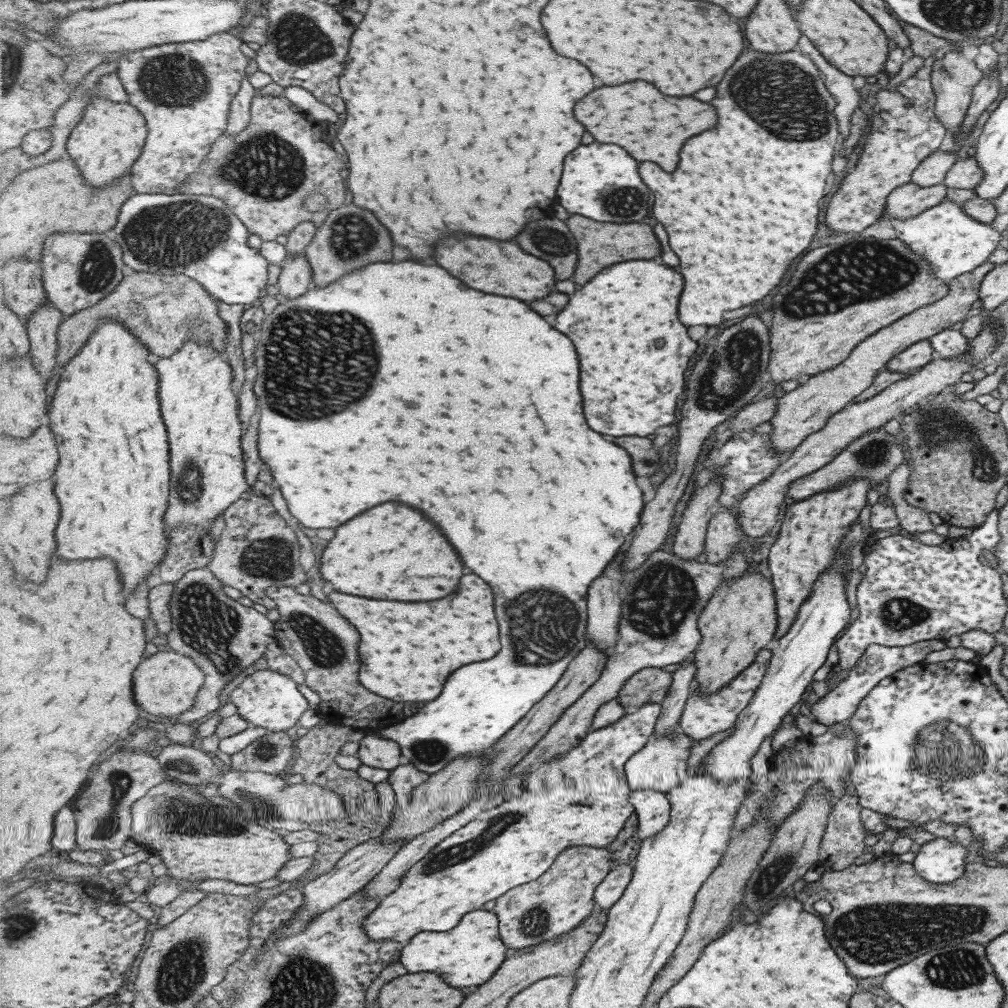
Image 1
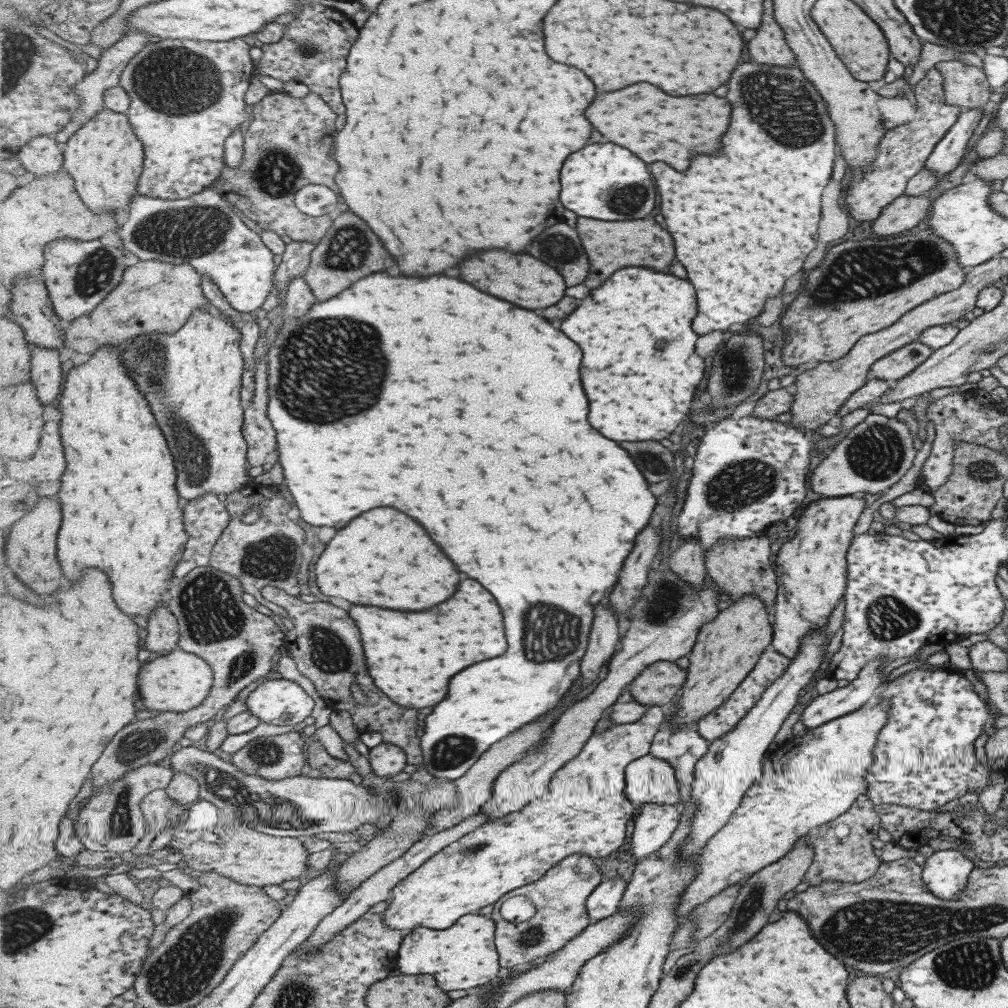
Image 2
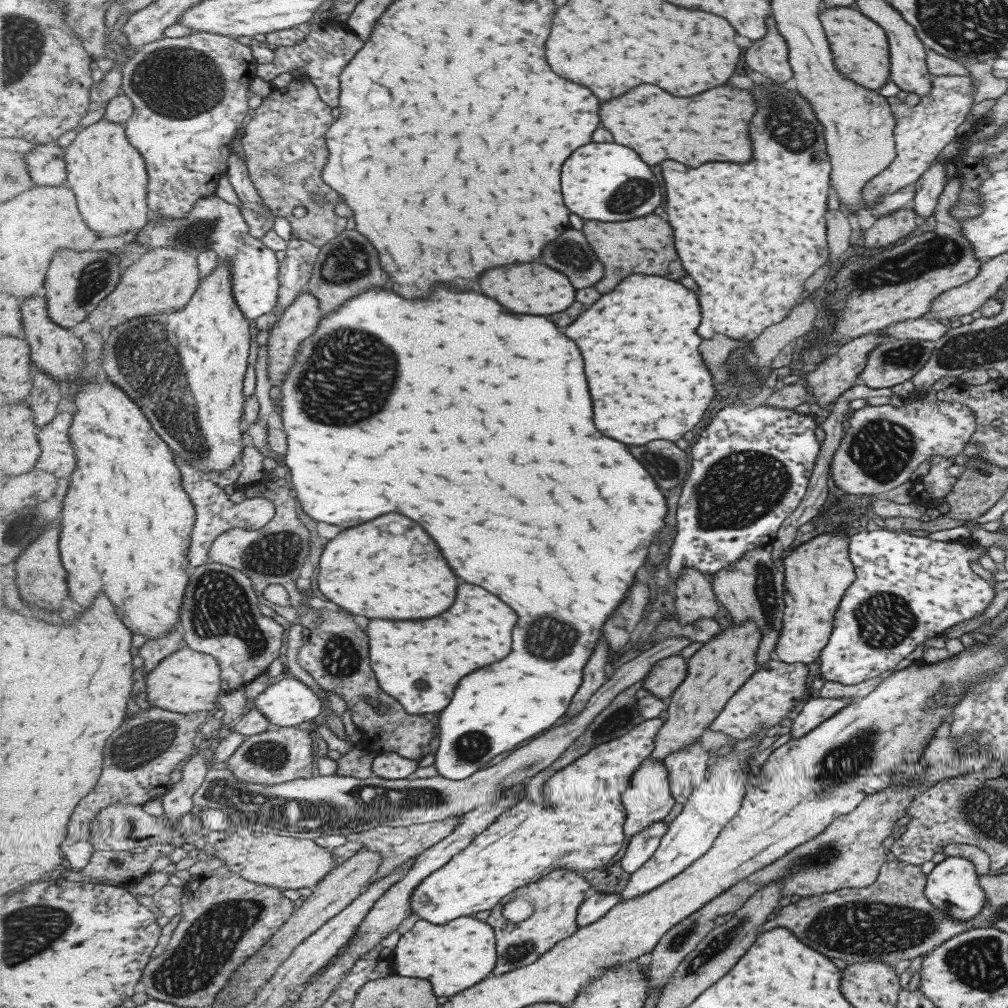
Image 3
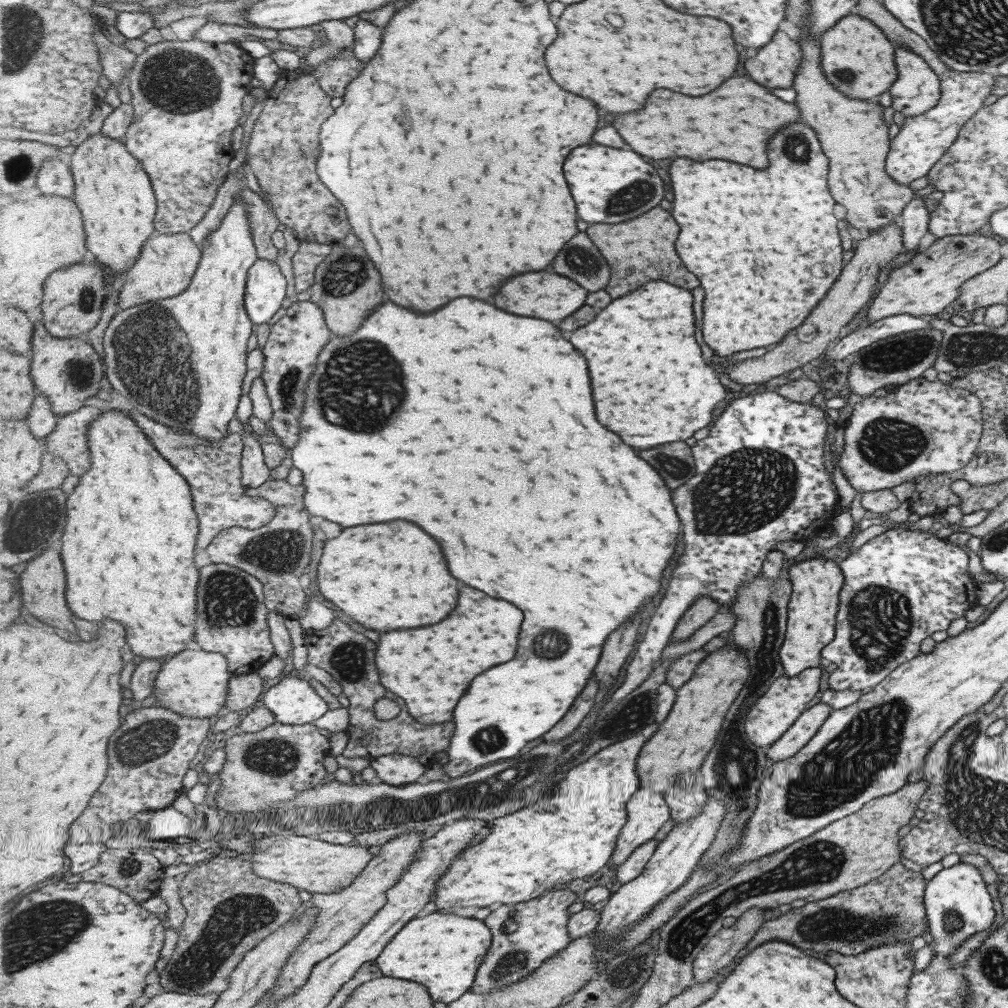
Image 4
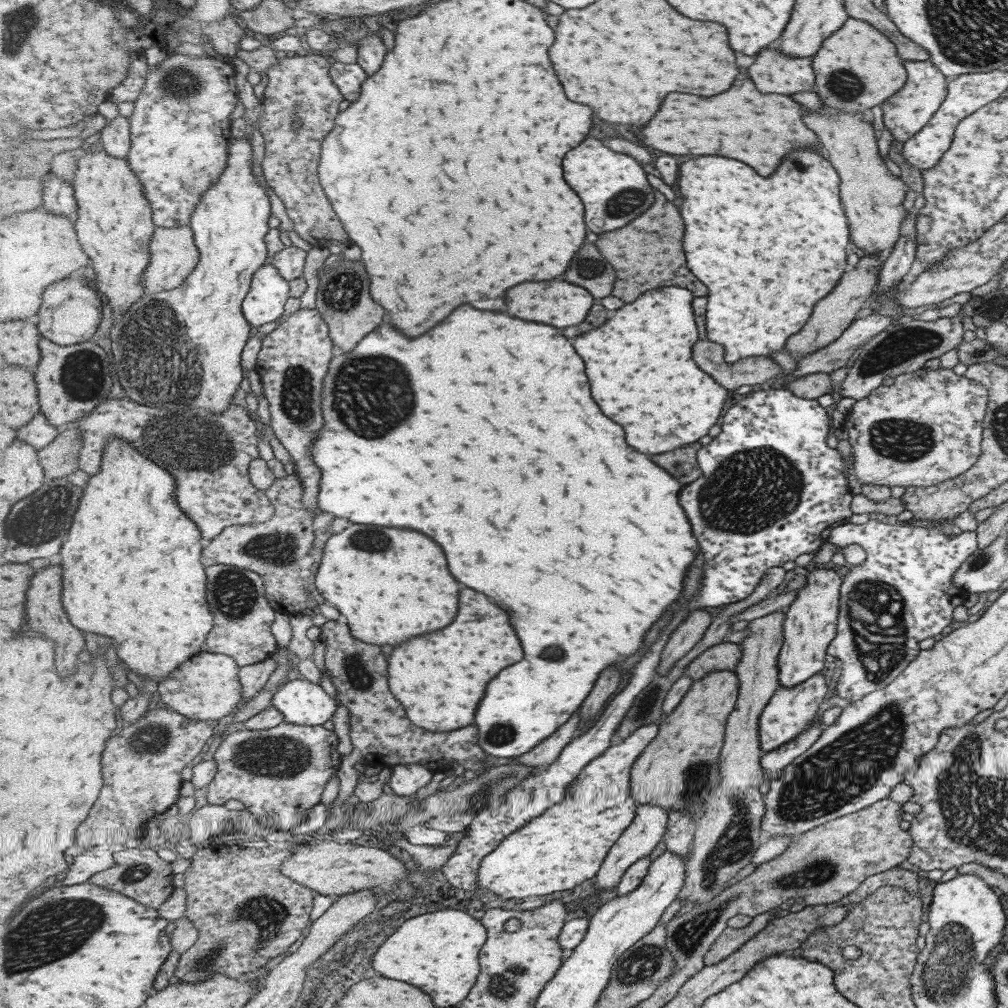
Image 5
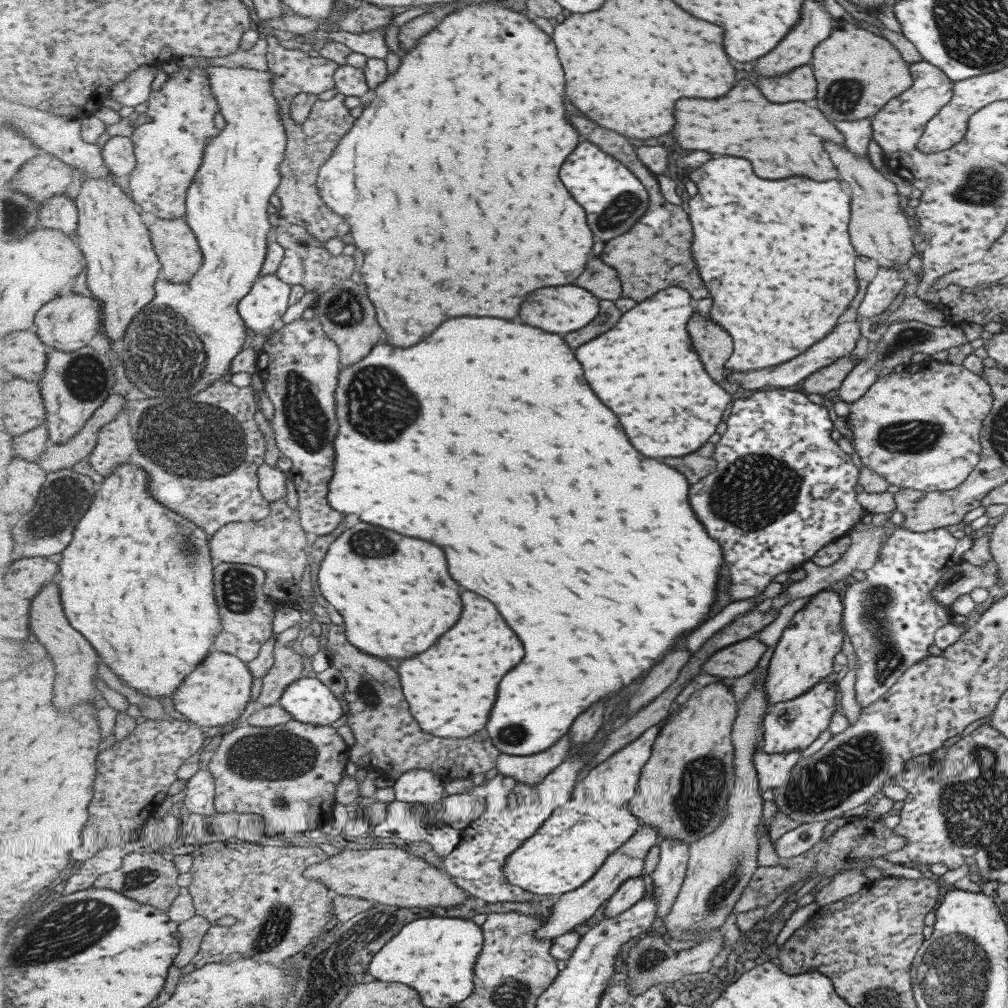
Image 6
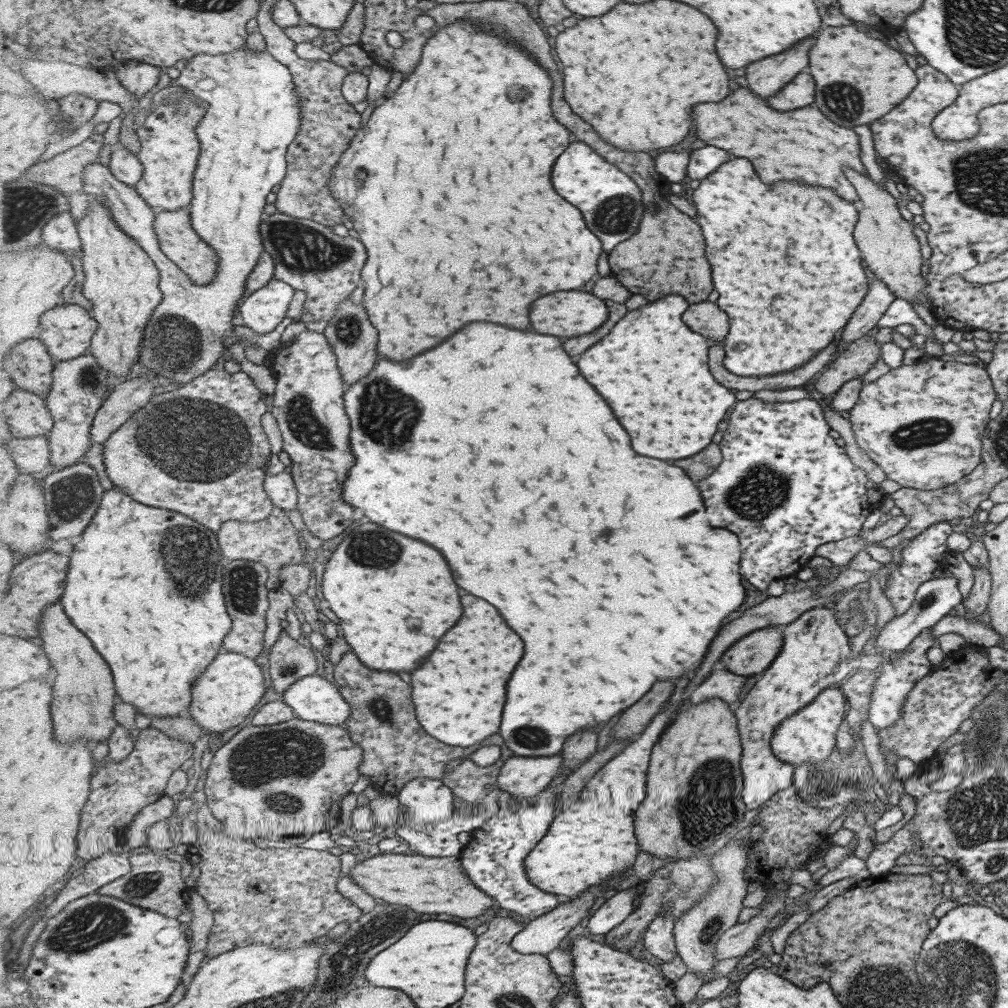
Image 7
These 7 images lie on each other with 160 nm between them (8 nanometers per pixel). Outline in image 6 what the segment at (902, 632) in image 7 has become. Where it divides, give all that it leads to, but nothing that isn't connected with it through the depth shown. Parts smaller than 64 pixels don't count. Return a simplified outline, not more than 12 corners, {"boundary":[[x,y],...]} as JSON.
{"boundary":[[961,560],[931,589],[949,607],[962,594],[998,582],[995,561],[973,566]]}

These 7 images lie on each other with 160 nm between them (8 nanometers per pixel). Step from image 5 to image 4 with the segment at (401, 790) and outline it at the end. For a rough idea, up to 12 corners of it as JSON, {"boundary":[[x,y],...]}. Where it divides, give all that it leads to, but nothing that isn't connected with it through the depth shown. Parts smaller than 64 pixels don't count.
{"boundary":[[391,753],[369,762],[378,781],[403,786],[423,781],[426,760]]}

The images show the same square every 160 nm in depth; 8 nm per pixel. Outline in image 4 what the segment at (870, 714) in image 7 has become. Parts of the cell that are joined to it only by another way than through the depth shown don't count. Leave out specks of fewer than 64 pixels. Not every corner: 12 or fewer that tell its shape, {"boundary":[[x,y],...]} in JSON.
{"boundary":[[887,529],[838,565],[831,690],[873,688],[977,602],[962,548]]}

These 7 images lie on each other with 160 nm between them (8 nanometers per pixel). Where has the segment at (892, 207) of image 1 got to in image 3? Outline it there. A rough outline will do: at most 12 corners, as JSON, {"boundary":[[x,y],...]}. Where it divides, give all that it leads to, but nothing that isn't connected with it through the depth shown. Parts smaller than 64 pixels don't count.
{"boundary":[[910,206],[862,231],[869,249],[897,242],[918,226]]}

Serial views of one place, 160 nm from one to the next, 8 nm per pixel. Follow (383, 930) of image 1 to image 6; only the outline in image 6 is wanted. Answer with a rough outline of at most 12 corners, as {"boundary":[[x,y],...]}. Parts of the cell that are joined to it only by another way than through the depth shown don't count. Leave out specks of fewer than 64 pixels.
{"boundary":[[661,726],[581,778],[506,880],[581,889],[642,827],[629,810]]}

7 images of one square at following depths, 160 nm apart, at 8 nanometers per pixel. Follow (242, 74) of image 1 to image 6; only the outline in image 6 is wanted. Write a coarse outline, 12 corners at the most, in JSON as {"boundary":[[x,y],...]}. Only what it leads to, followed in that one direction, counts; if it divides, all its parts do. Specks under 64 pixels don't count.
{"boundary":[[201,67],[151,93],[132,141],[142,212],[175,220],[221,112]]}

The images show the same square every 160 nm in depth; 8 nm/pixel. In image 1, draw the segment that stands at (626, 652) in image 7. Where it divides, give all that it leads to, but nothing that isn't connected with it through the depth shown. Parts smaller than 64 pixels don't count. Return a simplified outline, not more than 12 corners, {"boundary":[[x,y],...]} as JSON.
{"boundary":[[437,264],[266,315],[291,514],[407,502],[503,652],[379,731],[485,754],[646,506],[575,344]]}

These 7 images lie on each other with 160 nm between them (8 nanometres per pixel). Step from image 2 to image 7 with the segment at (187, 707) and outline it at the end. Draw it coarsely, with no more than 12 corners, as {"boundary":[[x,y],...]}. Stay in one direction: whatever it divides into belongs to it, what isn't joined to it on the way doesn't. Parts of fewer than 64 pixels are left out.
{"boundary":[[223,651],[188,715],[213,734],[243,724],[267,686],[254,658]]}

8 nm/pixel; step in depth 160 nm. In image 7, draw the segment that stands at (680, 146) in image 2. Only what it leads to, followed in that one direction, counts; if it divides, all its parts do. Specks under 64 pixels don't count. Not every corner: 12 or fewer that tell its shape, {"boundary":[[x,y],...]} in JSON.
{"boundary":[[749,88],[695,108],[697,136],[767,180],[833,188],[866,175],[853,130]]}

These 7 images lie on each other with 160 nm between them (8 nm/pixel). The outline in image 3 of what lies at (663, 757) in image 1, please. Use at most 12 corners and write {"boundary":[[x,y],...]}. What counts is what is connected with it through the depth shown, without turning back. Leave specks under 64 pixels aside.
{"boundary":[[653,757],[623,794],[627,842],[669,816],[677,801]]}

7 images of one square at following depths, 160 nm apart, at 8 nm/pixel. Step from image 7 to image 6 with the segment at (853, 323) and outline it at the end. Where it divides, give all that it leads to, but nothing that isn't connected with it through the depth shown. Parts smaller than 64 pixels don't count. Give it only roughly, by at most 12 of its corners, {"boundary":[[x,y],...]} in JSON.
{"boundary":[[879,267],[866,286],[856,319],[887,309],[906,284],[895,267]]}

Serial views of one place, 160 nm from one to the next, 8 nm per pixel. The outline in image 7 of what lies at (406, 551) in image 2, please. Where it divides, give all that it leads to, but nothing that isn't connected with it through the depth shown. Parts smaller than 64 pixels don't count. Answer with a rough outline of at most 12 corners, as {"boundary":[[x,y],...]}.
{"boundary":[[373,522],[322,593],[369,668],[415,670],[463,616],[445,556]]}

